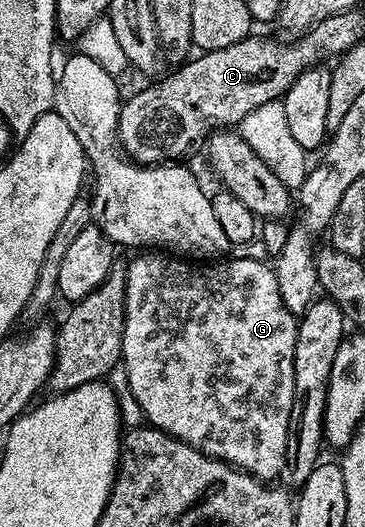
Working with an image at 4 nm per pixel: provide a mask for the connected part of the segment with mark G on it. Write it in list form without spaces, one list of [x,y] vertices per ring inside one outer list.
[[[143,253],[140,259],[126,264],[127,304],[125,305],[125,329],[123,330],[123,358],[129,389],[141,405],[143,418],[152,427],[172,435],[177,441],[197,449],[214,459],[247,472],[260,481],[271,481],[284,474],[287,465],[287,442],[289,441],[289,413],[293,413],[293,353],[297,341],[297,317],[281,301],[274,270],[262,259],[233,259],[200,265],[163,253]]]

